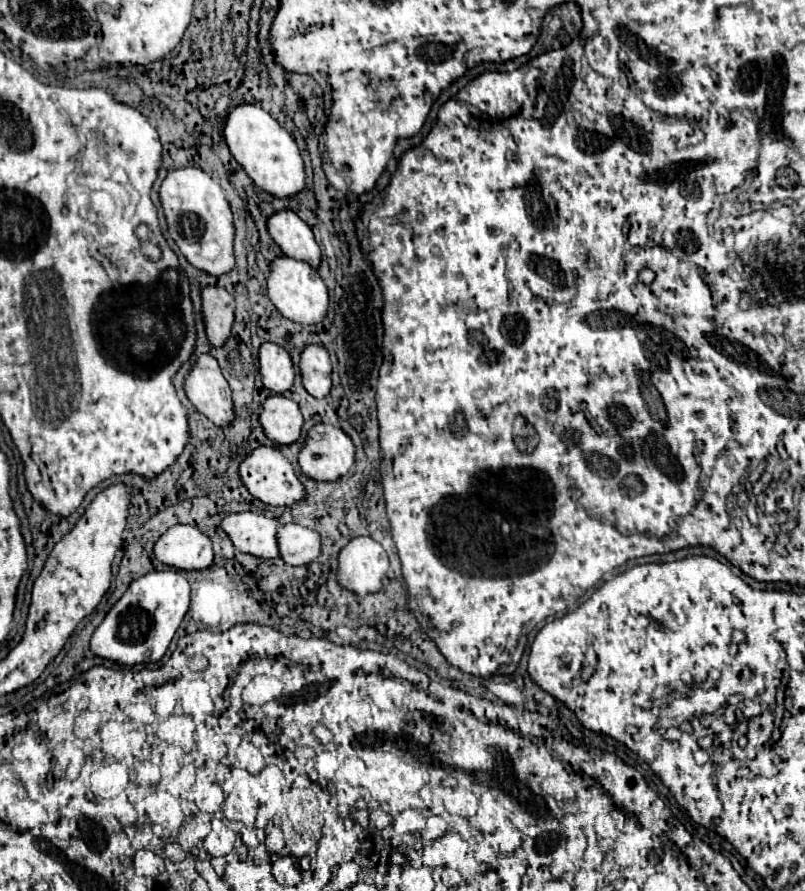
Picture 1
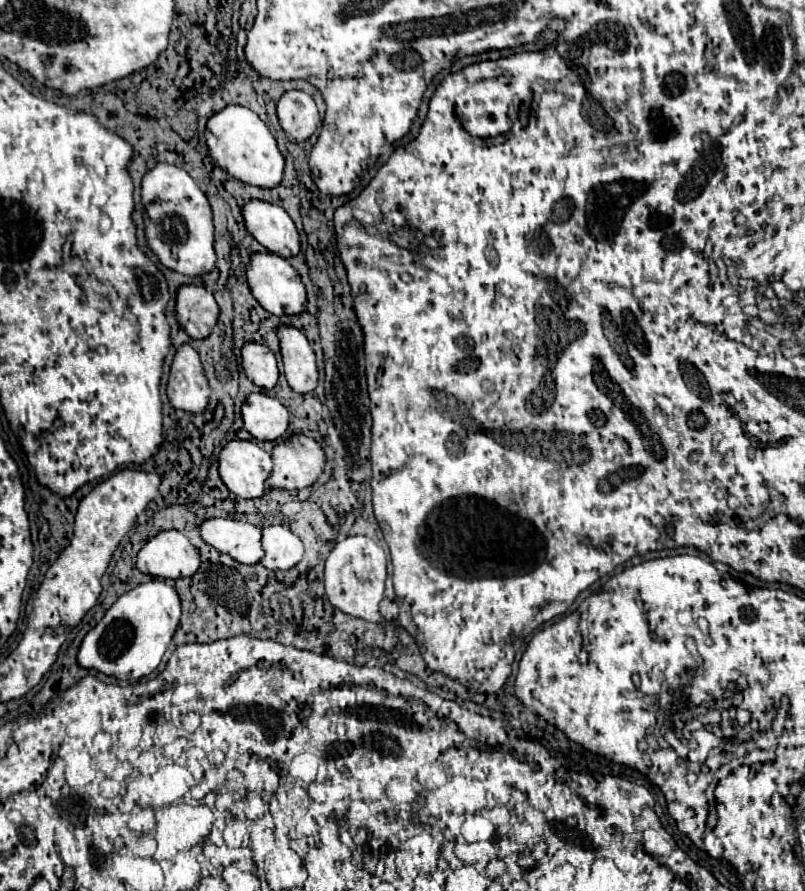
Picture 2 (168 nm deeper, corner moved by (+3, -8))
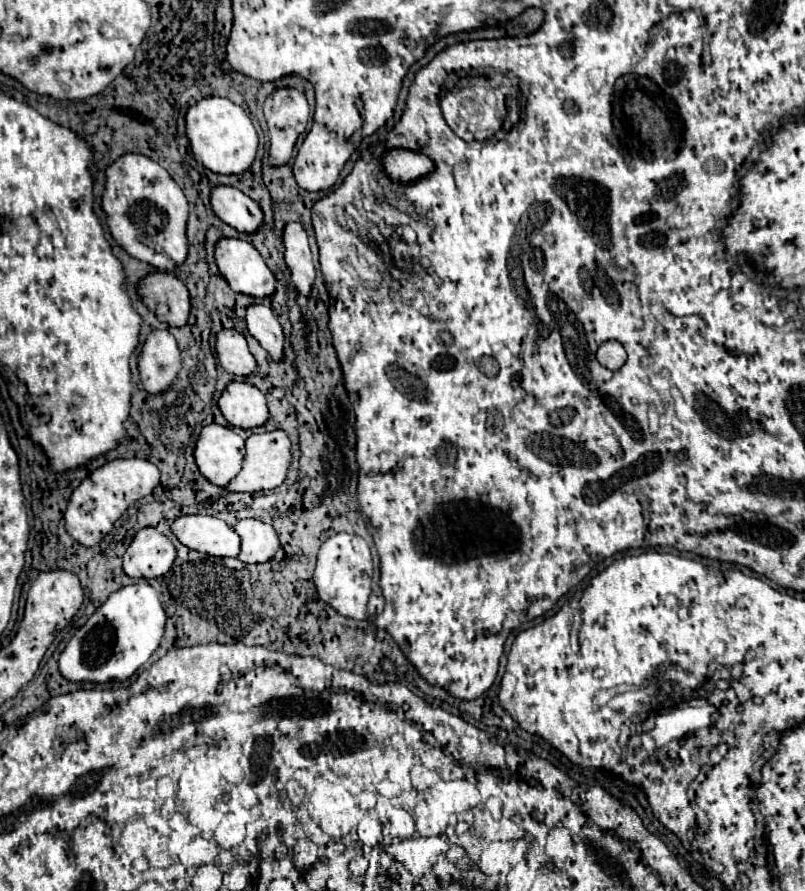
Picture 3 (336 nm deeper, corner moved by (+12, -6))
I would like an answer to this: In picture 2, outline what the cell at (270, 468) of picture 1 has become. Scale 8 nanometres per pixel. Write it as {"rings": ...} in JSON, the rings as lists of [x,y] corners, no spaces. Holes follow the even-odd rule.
{"rings":[[[232,439],[218,453],[218,473],[220,473],[220,479],[238,497],[244,497],[244,499],[262,497],[268,491],[266,485],[264,485],[264,479],[270,475],[270,471],[272,471],[272,457],[262,447],[258,447],[254,441]]]}

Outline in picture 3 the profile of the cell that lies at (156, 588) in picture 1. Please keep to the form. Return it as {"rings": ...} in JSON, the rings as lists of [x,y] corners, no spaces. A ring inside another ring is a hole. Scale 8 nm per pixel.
{"rings":[[[149,583],[121,587],[69,639],[59,657],[59,671],[69,681],[125,681],[145,665],[159,647],[165,621],[167,615],[159,593]]]}

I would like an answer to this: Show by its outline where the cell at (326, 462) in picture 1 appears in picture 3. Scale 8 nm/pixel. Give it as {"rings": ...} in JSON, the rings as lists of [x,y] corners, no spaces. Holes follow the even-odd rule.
{"rings":[[[283,429],[271,431],[271,433],[253,433],[247,441],[245,441],[245,463],[243,469],[239,473],[239,477],[235,477],[235,481],[231,481],[231,485],[227,487],[229,491],[239,491],[239,493],[257,493],[257,491],[271,491],[279,485],[283,485],[287,471],[291,467],[291,439],[287,437],[287,433]]]}

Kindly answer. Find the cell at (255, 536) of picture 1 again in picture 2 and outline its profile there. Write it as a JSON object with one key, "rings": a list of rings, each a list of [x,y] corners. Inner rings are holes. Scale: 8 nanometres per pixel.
{"rings":[[[206,519],[200,525],[200,537],[220,553],[230,555],[238,563],[254,565],[262,559],[262,531],[256,525],[234,519]]]}

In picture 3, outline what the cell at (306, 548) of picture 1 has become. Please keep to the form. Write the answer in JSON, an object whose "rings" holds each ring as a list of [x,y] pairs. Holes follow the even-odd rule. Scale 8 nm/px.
{"rings":[[[243,519],[233,527],[241,537],[239,559],[243,563],[267,563],[275,559],[281,541],[273,525],[257,519]]]}

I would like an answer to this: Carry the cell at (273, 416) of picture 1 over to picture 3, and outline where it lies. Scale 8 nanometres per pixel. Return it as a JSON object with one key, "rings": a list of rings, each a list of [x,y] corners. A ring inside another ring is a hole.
{"rings":[[[233,381],[227,385],[219,399],[219,409],[233,427],[241,429],[261,427],[269,419],[265,395],[245,381]]]}

